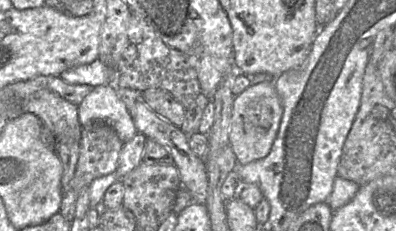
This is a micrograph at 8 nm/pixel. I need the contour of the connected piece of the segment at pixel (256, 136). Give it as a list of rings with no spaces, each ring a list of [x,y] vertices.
[[[259,82],[250,85],[233,99],[229,123],[229,144],[242,165],[266,157],[277,135],[283,107],[273,82]]]

